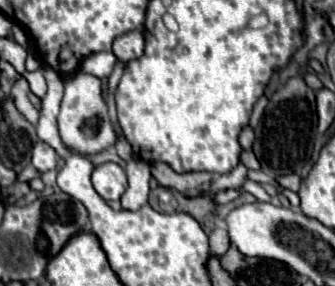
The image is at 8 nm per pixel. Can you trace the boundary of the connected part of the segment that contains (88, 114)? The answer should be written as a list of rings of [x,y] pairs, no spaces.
[[[76,72],[64,82],[64,98],[58,114],[58,128],[66,148],[72,152],[80,152],[82,156],[100,154],[118,142],[118,132],[108,116],[108,104],[102,96],[100,78],[86,72]]]

